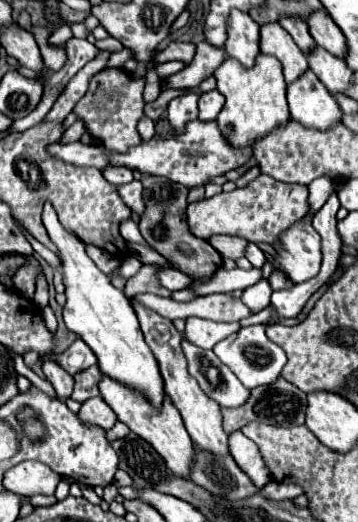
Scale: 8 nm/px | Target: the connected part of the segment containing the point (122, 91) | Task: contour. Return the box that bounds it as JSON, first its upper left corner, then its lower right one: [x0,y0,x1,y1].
[75,69,145,153]

